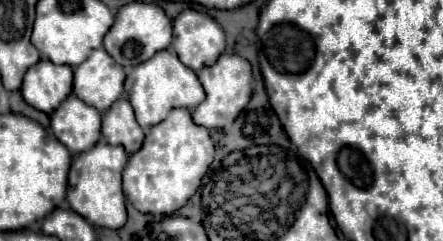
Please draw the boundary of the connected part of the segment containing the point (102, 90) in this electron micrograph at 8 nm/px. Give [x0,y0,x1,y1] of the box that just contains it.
[74,48,124,112]

